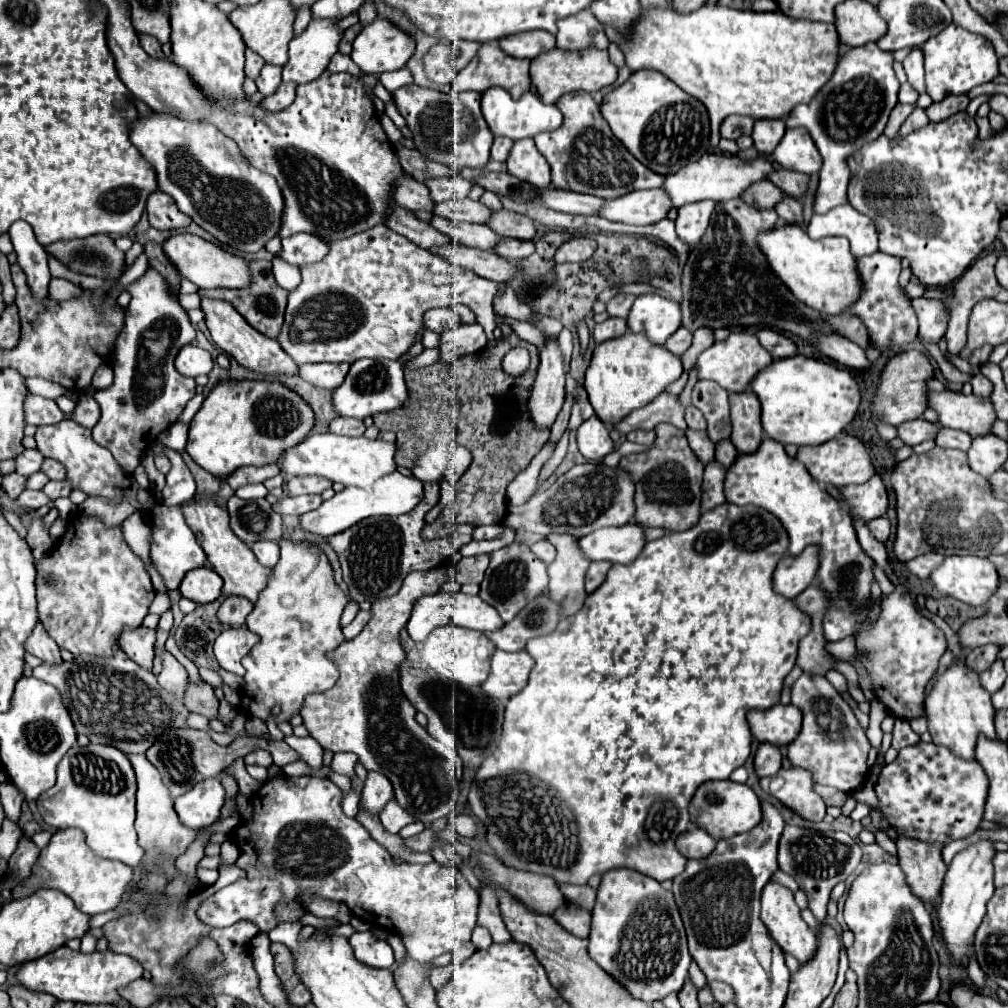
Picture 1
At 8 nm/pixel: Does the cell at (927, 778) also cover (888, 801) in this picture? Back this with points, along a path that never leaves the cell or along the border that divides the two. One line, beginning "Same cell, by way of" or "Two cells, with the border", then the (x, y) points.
Same cell, by way of (926, 784)

